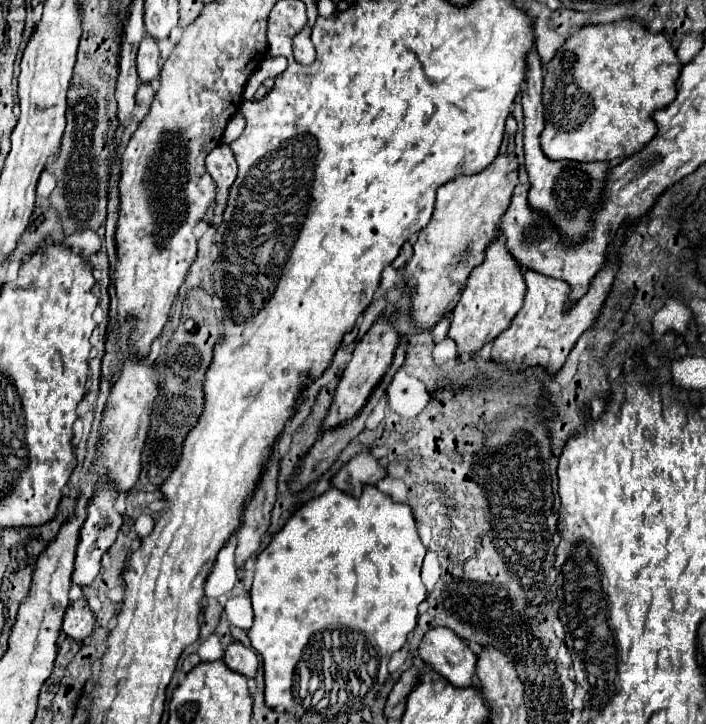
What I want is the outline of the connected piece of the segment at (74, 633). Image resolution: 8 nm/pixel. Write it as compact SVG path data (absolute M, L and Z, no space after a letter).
M79 598L75 602L69 604L67 612L65 612L65 620L63 620L63 632L77 640L77 642L83 642L91 632L93 632L93 626L95 626L95 616L87 604L85 598Z

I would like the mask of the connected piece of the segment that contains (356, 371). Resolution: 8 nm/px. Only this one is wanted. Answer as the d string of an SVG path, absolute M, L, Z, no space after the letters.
M381 316L373 326L371 330L365 334L365 338L357 344L355 352L353 352L353 358L351 362L347 364L347 368L343 370L343 376L341 376L341 382L339 386L335 388L335 394L333 394L333 402L329 406L329 412L321 424L321 430L327 432L327 430L333 430L335 426L341 426L345 424L347 420L355 418L361 408L367 404L369 396L373 394L373 390L381 384L381 380L387 376L389 372L389 366L393 362L393 352L397 348L397 332L391 324L389 318Z

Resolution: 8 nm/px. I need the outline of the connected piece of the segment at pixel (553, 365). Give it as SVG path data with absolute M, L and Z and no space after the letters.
M619 236L611 244L611 248L609 248L609 256L613 258L611 266L603 268L593 278L589 292L581 300L577 300L577 304L571 308L571 312L565 312L565 302L567 302L567 294L569 294L567 282L525 270L525 282L527 282L525 304L517 312L517 316L513 318L513 324L509 326L509 330L501 332L495 338L493 350L491 350L491 360L497 364L505 364L509 370L541 366L547 370L549 376L555 374L563 366L565 358L569 356L569 352L573 350L573 346L577 344L581 334L585 334L599 318L599 312L605 304L605 298L611 292L613 276L617 272L617 250L619 250L621 242L623 242L623 236Z

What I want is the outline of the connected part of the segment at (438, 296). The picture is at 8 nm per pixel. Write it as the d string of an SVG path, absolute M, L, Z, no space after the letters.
M509 116L505 124L509 144L503 144L493 164L475 176L459 176L437 190L439 194L433 218L419 232L413 246L413 258L405 266L407 280L415 278L411 288L411 318L419 332L431 330L441 318L451 316L457 300L461 298L461 292L465 290L471 270L483 262L485 248L495 238L497 222L509 206L507 198L511 198L511 192L517 186L519 164L513 152L515 130L517 122L513 116Z

